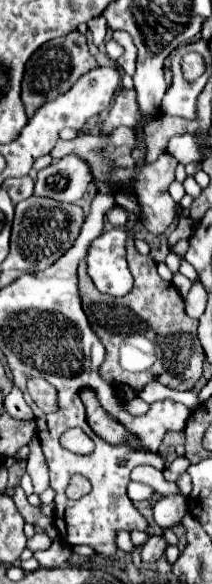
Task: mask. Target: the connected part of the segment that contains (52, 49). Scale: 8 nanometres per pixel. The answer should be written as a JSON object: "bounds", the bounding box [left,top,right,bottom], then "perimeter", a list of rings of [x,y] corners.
{"bounds":[21,31,97,117],"perimeter":[[[73,31],[65,37],[57,37],[47,41],[43,47],[39,47],[31,59],[27,61],[25,67],[25,77],[23,77],[23,89],[21,89],[21,99],[27,111],[27,117],[31,117],[45,101],[51,101],[65,93],[83,73],[91,71],[97,67],[97,61],[91,57],[89,47],[87,47],[87,37],[79,31]]]}

